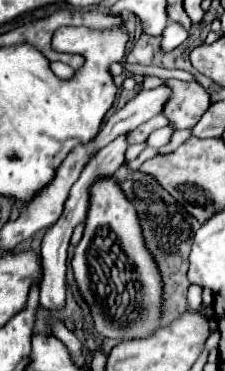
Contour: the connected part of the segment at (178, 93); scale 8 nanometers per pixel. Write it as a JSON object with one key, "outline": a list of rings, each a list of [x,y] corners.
{"outline":[[[169,79],[167,85],[173,89],[171,99],[167,101],[165,115],[173,124],[173,130],[193,128],[201,119],[201,115],[209,107],[209,93],[197,81],[177,81]]]}

